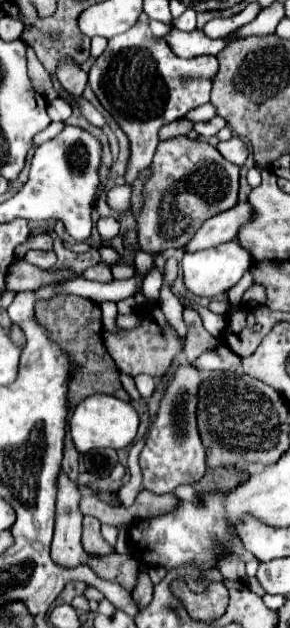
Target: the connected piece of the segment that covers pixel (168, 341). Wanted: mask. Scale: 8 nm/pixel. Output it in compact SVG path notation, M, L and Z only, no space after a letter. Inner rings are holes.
M156 309L152 313L144 311L140 315L142 315L142 325L138 329L120 331L118 335L104 331L104 343L106 343L106 347L108 347L120 373L126 373L130 377L136 377L140 373L160 377L160 375L164 375L164 371L168 371L170 361L180 353L182 347L180 347L180 341L176 339L176 331L166 325L166 319L164 319L160 309ZM150 321L158 325L158 327L154 327L154 331L150 329ZM162 331L164 331L164 335L162 335Z

